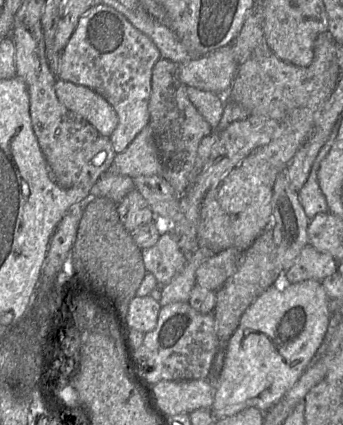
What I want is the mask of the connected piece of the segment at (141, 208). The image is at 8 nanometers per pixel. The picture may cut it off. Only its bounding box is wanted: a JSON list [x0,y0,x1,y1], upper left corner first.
[117,188,155,233]

